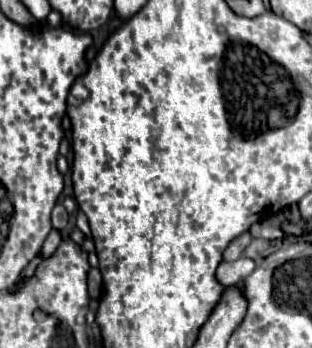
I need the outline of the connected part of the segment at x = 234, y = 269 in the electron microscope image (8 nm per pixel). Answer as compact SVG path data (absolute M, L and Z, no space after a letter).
M242 257L242 259L236 259L236 261L224 261L220 263L216 275L218 275L218 281L224 285L224 287L238 287L242 285L242 281L254 271L256 263L248 257Z

